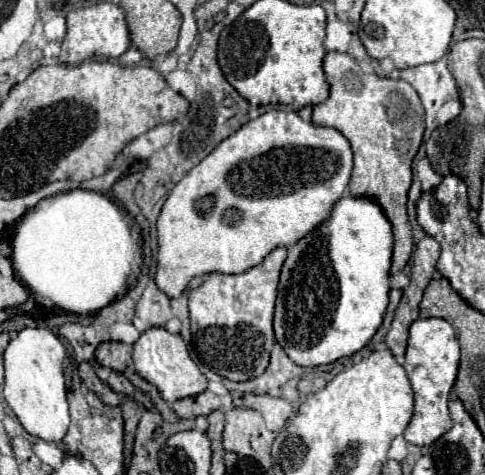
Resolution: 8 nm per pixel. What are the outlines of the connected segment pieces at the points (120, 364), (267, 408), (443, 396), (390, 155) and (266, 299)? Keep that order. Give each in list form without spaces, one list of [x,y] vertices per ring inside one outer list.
[[[103,342],[95,352],[95,360],[111,370],[125,372],[133,364],[133,346],[123,342]]]
[[[255,396],[255,410],[263,414],[267,428],[273,432],[285,430],[285,424],[291,416],[291,404],[283,398],[271,398],[271,396]]]
[[[427,318],[415,320],[409,328],[409,346],[403,364],[409,382],[415,392],[415,412],[405,430],[405,440],[415,446],[429,446],[453,426],[447,402],[451,389],[457,378],[459,368],[459,342],[453,326],[443,318]]]
[[[327,52],[323,70],[331,86],[331,96],[313,106],[313,122],[337,128],[349,140],[355,154],[355,166],[349,182],[351,194],[367,194],[375,198],[383,206],[387,218],[391,218],[395,234],[391,272],[397,274],[409,262],[415,244],[407,218],[407,192],[411,186],[411,162],[425,134],[425,110],[419,94],[409,82],[365,74],[357,60],[349,54]]]
[[[279,246],[275,248],[261,264],[241,272],[241,274],[221,274],[213,272],[207,276],[207,280],[195,288],[189,290],[189,314],[191,314],[191,334],[193,334],[193,348],[199,356],[199,360],[211,368],[215,374],[229,378],[233,382],[245,382],[251,378],[257,378],[265,372],[269,366],[269,356],[273,350],[275,334],[273,334],[273,308],[275,308],[275,296],[277,296],[277,284],[279,284],[279,272],[287,258],[287,248]]]

